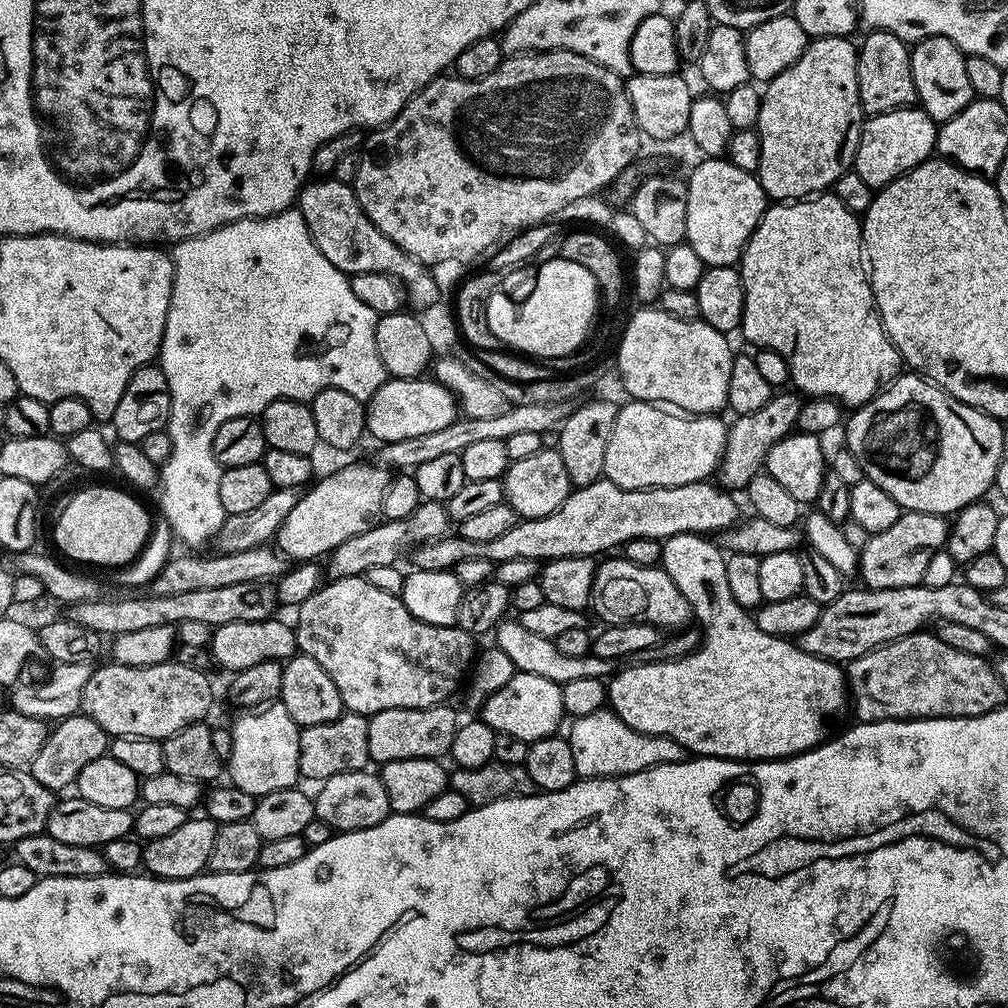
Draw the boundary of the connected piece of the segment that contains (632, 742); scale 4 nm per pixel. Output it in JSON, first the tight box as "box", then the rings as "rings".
{"box":[567,707,686,777],"rings":[[[607,707],[575,719],[574,730],[567,741],[570,751],[574,753],[577,777],[625,776],[653,768],[655,764],[673,764],[685,759],[686,750],[678,741],[634,730],[626,726],[626,722],[622,722],[615,710]]]}

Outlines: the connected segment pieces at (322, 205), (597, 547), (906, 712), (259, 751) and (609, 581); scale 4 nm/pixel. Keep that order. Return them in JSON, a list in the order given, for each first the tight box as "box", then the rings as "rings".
[{"box":[298,178,440,309],"rings":[[[316,178],[300,189],[298,207],[306,218],[313,242],[346,274],[373,272],[393,276],[404,290],[407,303],[413,309],[428,308],[440,296],[440,284],[432,277],[433,269],[406,254],[362,210],[353,185],[343,184],[335,178]]]},{"box":[411,478,740,570],"rings":[[[607,478],[593,484],[581,484],[572,490],[553,513],[537,520],[517,519],[506,534],[491,542],[470,542],[458,534],[445,534],[429,544],[421,544],[411,553],[413,569],[454,570],[466,558],[486,558],[496,564],[515,559],[536,559],[541,562],[557,560],[563,556],[599,557],[599,552],[619,549],[634,538],[654,538],[661,542],[672,536],[694,532],[721,534],[737,525],[740,508],[731,491],[708,480],[699,480],[686,486],[673,488],[619,488]]]},{"box":[846,630,1006,724],"rings":[[[921,630],[909,636],[903,636],[894,642],[883,644],[882,647],[874,649],[873,652],[867,652],[866,655],[860,656],[856,660],[847,661],[846,688],[850,693],[850,708],[856,711],[855,719],[862,724],[872,724],[875,720],[929,720],[935,716],[981,716],[1000,707],[1006,700],[1006,689],[1002,686],[995,667],[985,657],[962,654],[962,650],[954,650],[954,646],[946,646],[946,642],[942,642],[928,630]]]},{"box":[226,702,301,798],"rings":[[[273,702],[255,710],[241,711],[239,715],[230,724],[233,752],[226,761],[226,776],[232,787],[246,790],[246,794],[257,798],[274,790],[297,787],[301,779],[298,766],[301,727],[294,722],[294,718],[290,718],[290,714],[286,714],[286,706]]]},{"box":[590,558,693,630],"rings":[[[623,558],[597,563],[590,608],[605,625],[653,624],[661,630],[680,630],[693,619],[690,602],[682,598],[682,590],[674,586],[663,567],[634,566],[634,562]]]}]

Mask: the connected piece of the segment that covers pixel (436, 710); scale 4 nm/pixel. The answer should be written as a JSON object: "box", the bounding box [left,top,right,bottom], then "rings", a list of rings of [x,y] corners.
{"box":[366,703,458,765],"rings":[[[447,703],[432,708],[391,708],[368,717],[366,746],[369,761],[377,765],[398,762],[398,758],[430,758],[435,760],[451,753],[458,727],[456,712]]]}

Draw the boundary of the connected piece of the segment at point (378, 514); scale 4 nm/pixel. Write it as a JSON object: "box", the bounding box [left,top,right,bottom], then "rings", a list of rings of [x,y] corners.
{"box":[274,463,390,561],"rings":[[[371,463],[348,464],[345,468],[322,477],[320,481],[317,479],[297,499],[294,510],[290,510],[286,522],[282,522],[274,537],[275,547],[279,548],[289,561],[319,561],[338,546],[342,546],[346,538],[354,538],[354,534],[362,534],[362,530],[370,530],[381,523],[384,515],[382,498],[386,498],[390,472],[379,463]]]}

